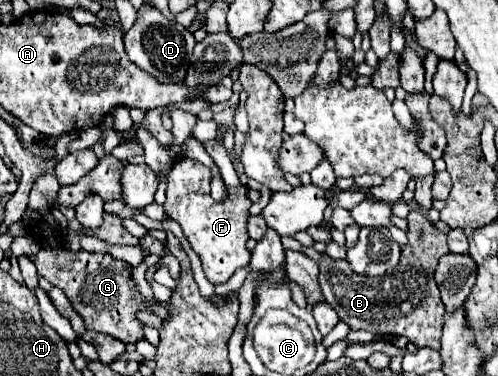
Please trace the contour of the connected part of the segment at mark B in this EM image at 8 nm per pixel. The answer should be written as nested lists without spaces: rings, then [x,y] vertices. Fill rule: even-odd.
[[[413,210],[407,216],[407,244],[403,248],[399,264],[385,272],[385,276],[369,278],[357,276],[347,260],[333,260],[327,254],[319,262],[321,292],[329,306],[335,308],[339,318],[353,330],[381,332],[387,336],[405,336],[417,348],[441,350],[441,328],[445,306],[435,282],[435,270],[441,256],[449,254],[447,236],[437,230],[423,212]]]

